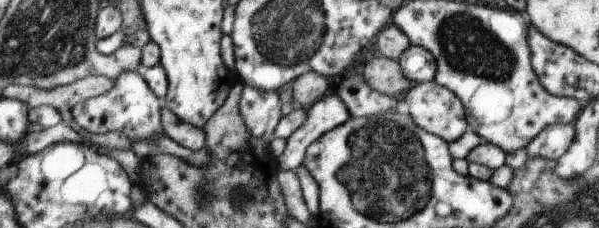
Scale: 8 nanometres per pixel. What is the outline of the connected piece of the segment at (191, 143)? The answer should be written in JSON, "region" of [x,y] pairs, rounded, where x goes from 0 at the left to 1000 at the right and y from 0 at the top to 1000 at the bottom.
{"region":[[[270,469],[270,570],[294,636],[307,640],[316,658],[334,658],[342,632],[342,575],[337,561],[302,535],[280,474]]]}

